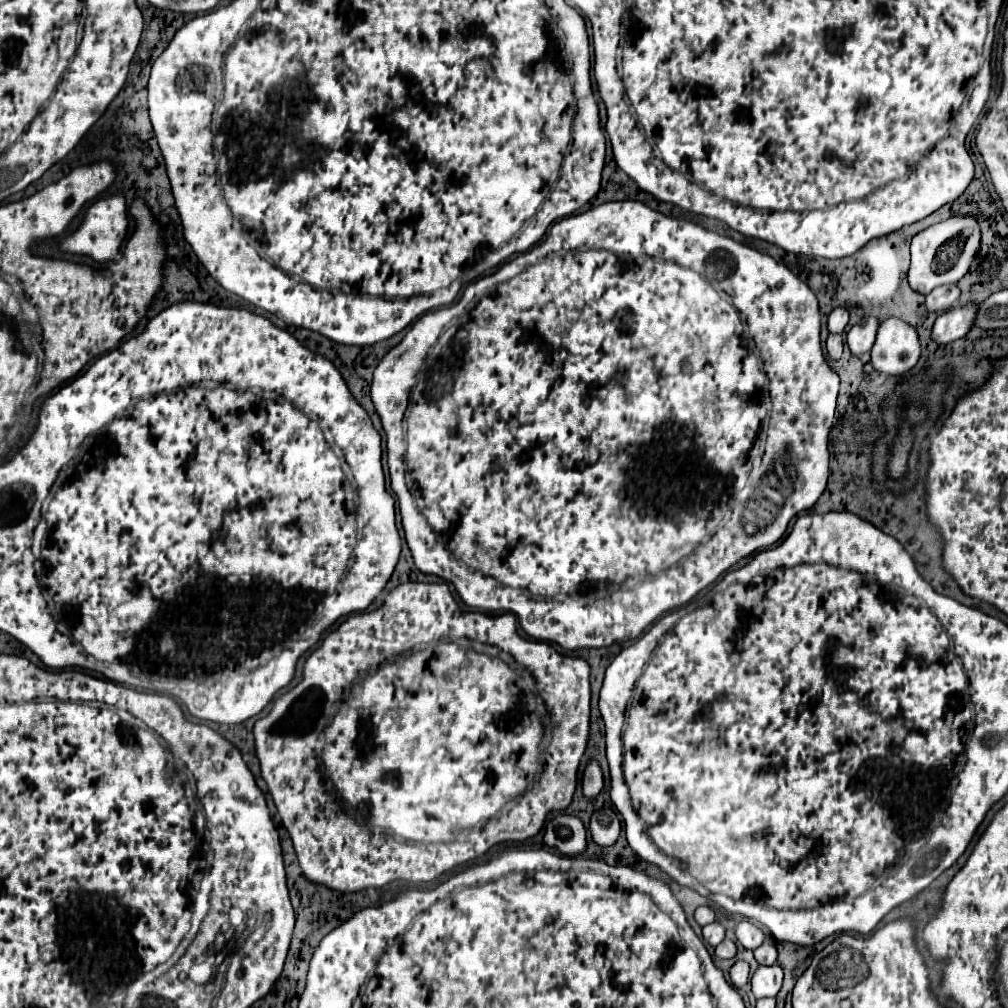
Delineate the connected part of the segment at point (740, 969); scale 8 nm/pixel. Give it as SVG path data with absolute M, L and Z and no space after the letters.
M737 960L731 970L729 970L729 976L731 976L731 982L735 988L741 988L747 984L749 980L749 964L743 962L743 960Z

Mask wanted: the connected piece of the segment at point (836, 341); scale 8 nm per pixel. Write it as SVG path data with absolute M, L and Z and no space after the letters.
M829 334L827 338L827 356L831 360L839 360L843 352L843 336L841 334Z

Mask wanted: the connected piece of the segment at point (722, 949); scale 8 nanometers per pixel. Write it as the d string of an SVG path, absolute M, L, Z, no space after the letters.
M723 940L723 942L715 948L715 956L717 956L717 958L733 958L735 952L737 952L737 948L735 948L735 944L733 944L731 940Z

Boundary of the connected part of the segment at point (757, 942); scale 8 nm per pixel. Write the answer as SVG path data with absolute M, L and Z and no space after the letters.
M743 920L743 922L737 924L735 936L737 936L737 940L739 940L745 948L749 948L749 950L755 950L755 948L761 946L763 940L765 940L763 932L761 932L753 922L749 922L749 920Z

